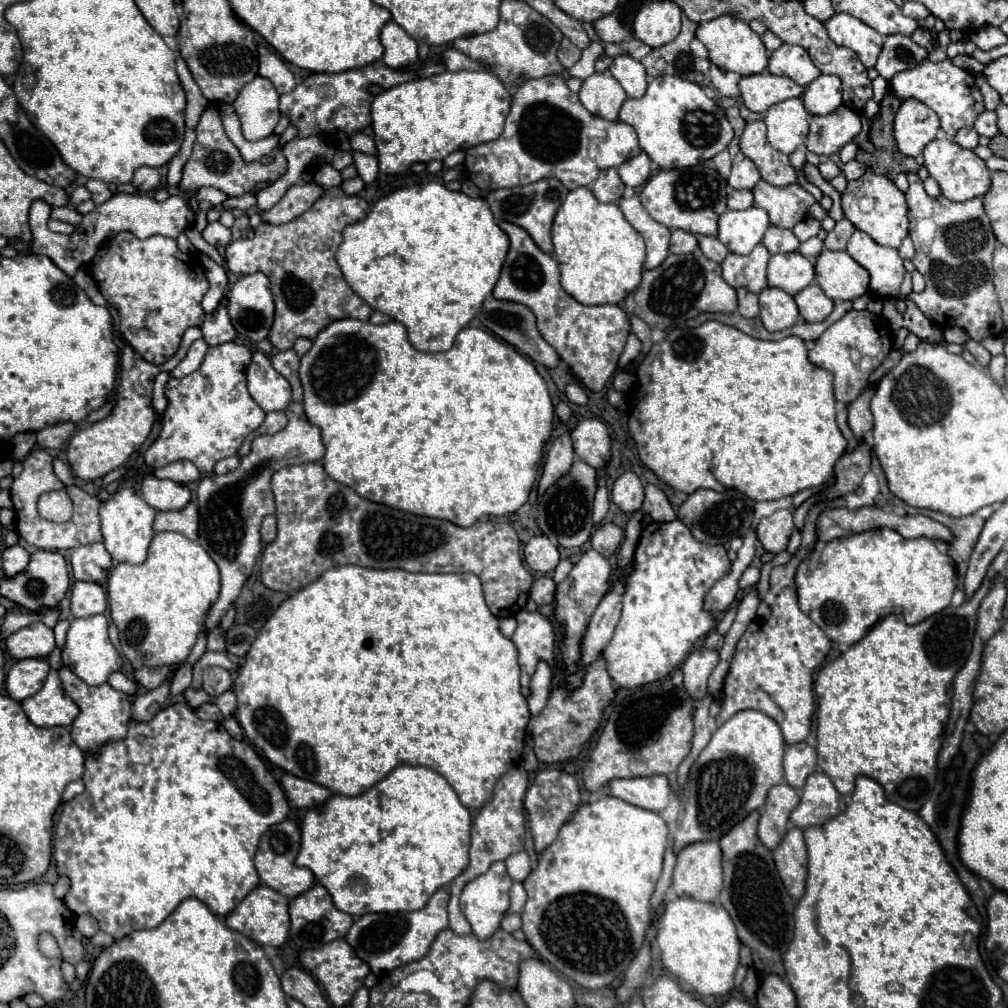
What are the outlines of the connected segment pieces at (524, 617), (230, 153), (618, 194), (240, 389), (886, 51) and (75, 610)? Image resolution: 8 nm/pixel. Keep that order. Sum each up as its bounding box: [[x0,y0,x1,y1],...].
[[512,612,554,696],[180,102,288,196],[592,168,624,202],[144,342,266,474],[876,34,928,80],[70,582,108,618]]

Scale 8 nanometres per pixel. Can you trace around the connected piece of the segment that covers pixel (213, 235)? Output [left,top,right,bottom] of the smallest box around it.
[202,222,232,246]

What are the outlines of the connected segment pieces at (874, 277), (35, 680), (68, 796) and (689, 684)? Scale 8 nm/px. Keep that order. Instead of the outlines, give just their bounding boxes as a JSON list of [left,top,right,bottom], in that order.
[[846,230,904,298],[6,658,50,702],[62,779,85,804],[682,646,720,700]]

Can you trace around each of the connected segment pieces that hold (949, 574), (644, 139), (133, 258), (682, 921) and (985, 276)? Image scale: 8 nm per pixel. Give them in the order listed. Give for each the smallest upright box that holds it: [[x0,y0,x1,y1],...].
[[796,528,956,646],[620,76,734,170],[92,232,208,366],[656,898,740,996],[906,174,1004,340]]

